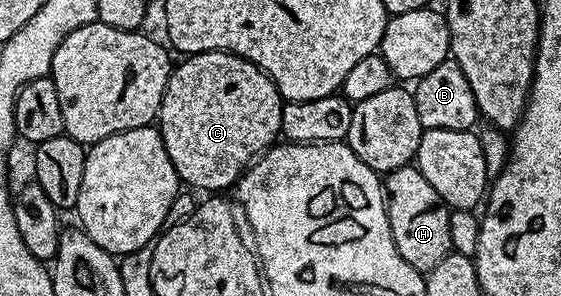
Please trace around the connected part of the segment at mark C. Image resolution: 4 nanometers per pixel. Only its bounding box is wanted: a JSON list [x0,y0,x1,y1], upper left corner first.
[159,49,283,191]

